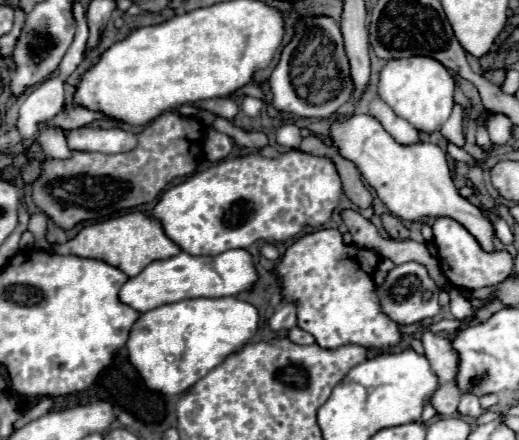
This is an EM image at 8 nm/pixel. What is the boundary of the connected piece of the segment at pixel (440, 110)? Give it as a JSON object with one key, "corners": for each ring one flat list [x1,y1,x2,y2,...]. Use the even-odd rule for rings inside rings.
{"corners":[[410,56,410,58,398,58,388,60,384,70,380,72,378,82,378,96,404,120,408,120,412,126,416,126,422,132,434,132,448,120,452,108,454,108,454,90,456,80,440,64,436,58,430,56]]}

